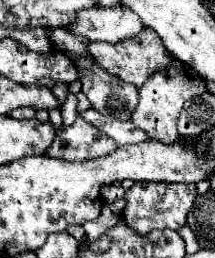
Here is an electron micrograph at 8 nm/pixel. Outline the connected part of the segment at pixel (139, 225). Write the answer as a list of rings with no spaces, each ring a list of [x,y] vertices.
[[[135,182],[123,196],[125,208],[123,208],[123,220],[129,224],[139,236],[147,236],[151,230],[179,230],[185,226],[185,216],[191,210],[197,196],[195,184],[184,183],[157,183]]]

